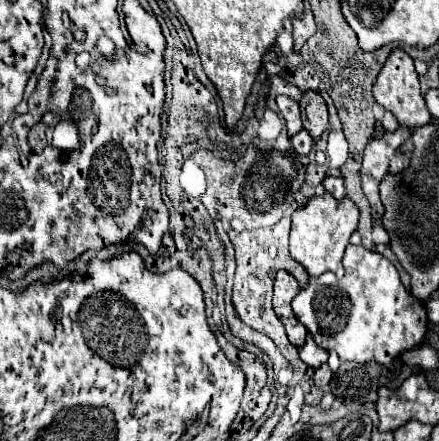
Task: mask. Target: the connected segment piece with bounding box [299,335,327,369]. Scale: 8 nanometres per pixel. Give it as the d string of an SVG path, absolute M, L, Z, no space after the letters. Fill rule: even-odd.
M307 335L305 345L299 349L299 357L301 357L301 361L307 363L309 367L317 369L317 367L321 367L321 363L327 361L327 351L321 349L321 347L317 347L317 345L313 343L311 335Z

